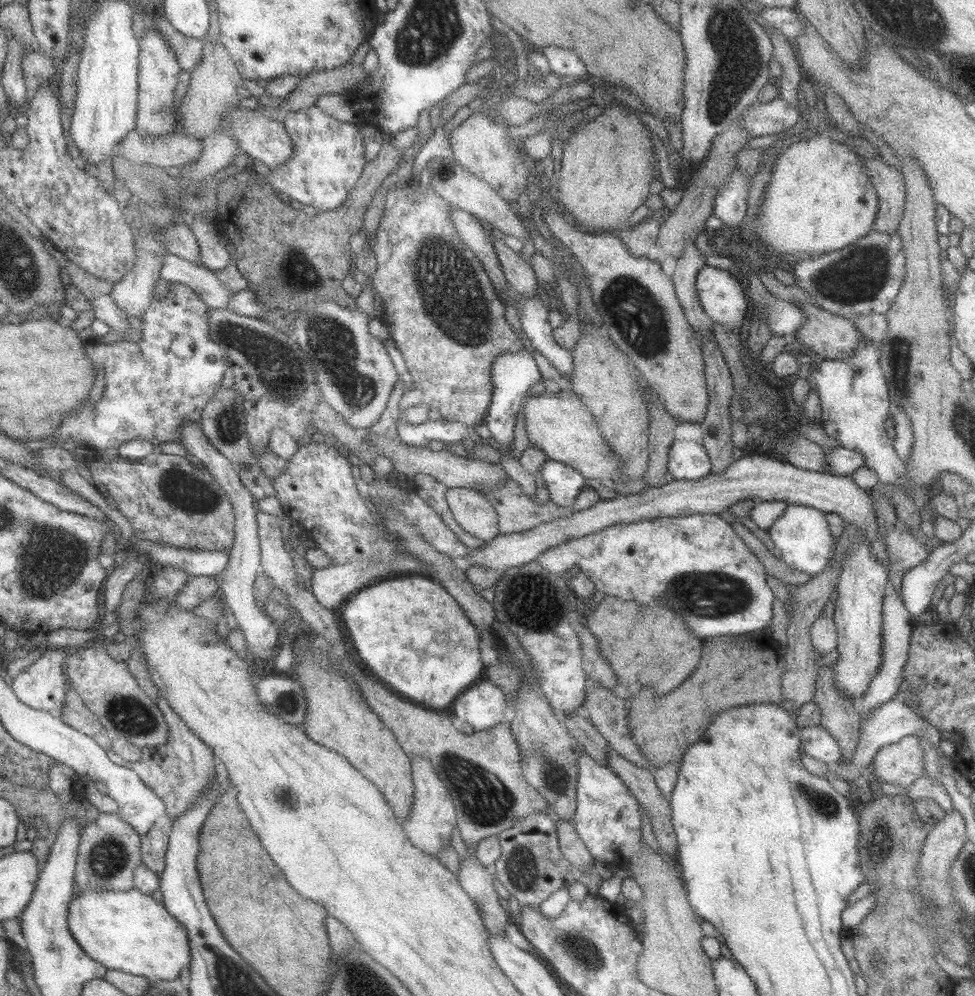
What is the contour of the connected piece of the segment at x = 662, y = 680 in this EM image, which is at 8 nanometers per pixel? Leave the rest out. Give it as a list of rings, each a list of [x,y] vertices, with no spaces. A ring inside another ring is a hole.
[[[605,595],[590,618],[587,618],[586,627],[597,638],[597,650],[609,662],[619,686],[626,689],[638,681],[643,684],[642,688],[652,688],[658,696],[671,693],[691,675],[703,653],[704,640],[691,634],[682,617],[673,610],[668,610],[659,600],[650,605],[640,605],[636,601],[624,601]]]

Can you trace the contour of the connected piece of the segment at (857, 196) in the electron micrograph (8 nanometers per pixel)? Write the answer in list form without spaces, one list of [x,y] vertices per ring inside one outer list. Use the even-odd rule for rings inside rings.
[[[814,135],[808,139],[792,143],[775,160],[770,182],[763,192],[754,234],[762,242],[761,250],[772,252],[786,261],[801,256],[823,255],[840,250],[874,230],[874,221],[878,212],[878,195],[871,185],[867,172],[863,169],[861,157],[853,148],[832,141],[824,135]]]

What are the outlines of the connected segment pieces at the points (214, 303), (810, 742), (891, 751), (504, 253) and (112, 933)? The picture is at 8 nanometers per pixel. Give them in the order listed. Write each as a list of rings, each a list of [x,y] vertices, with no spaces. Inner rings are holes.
[[[168,251],[163,256],[163,279],[190,286],[212,309],[228,310],[234,294],[214,270]]]
[[[821,725],[814,727],[802,727],[800,733],[801,747],[804,753],[812,758],[826,763],[837,765],[842,758],[842,753],[835,738]]]
[[[908,735],[894,744],[884,746],[874,759],[873,779],[877,783],[887,783],[909,789],[922,776],[925,776],[924,749],[921,739]]]
[[[492,235],[493,245],[496,247],[497,253],[500,255],[501,263],[504,266],[508,281],[512,284],[514,290],[518,290],[521,294],[534,294],[538,288],[538,281],[541,279],[536,270],[532,268],[530,263],[524,260],[520,251],[510,248],[504,239],[498,239]]]
[[[138,888],[128,892],[81,893],[70,905],[69,921],[83,950],[112,970],[152,980],[176,980],[184,968],[191,968],[193,952],[188,929],[169,911],[162,899]]]

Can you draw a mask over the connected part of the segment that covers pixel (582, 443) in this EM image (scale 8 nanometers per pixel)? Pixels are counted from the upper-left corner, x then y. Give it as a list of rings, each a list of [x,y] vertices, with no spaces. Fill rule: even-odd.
[[[574,390],[543,392],[527,399],[523,409],[531,445],[546,452],[548,459],[563,462],[577,468],[584,478],[600,478],[606,483],[621,476],[619,458],[610,448],[590,410]]]

